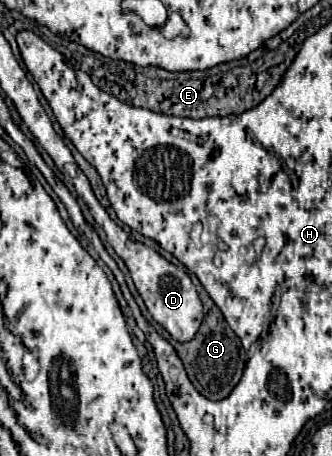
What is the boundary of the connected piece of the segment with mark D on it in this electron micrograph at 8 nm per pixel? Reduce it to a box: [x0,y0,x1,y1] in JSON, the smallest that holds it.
[73,171,203,341]

